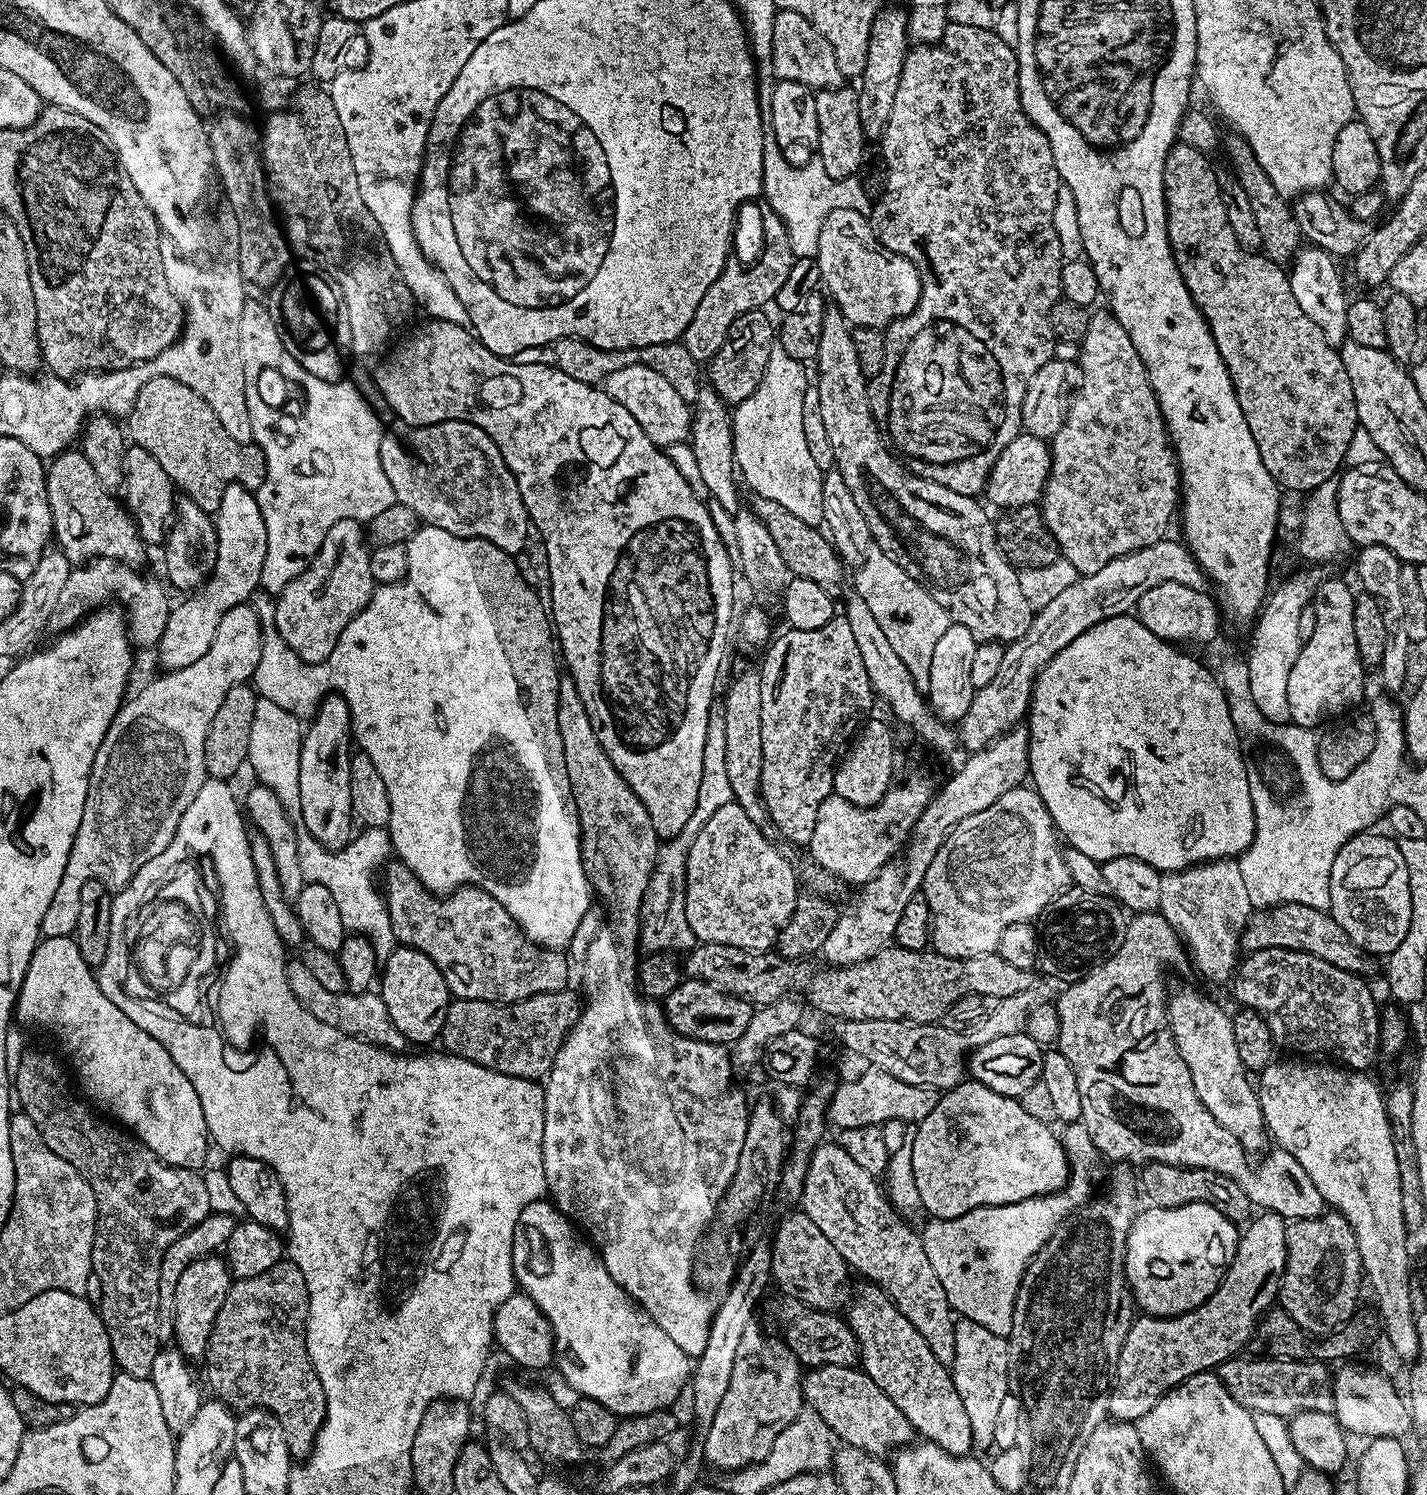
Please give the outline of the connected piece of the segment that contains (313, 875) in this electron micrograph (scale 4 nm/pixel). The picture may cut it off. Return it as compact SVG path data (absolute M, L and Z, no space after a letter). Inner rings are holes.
M368 827L361 829L353 837L351 843L337 852L323 848L308 832L304 835L304 875L305 884L318 884L329 890L338 907L345 931L362 935L372 943L377 961L388 960L390 954L398 946L393 932L392 919L384 904L381 891L374 886L374 871L379 871L387 863L391 855L392 839L388 827Z

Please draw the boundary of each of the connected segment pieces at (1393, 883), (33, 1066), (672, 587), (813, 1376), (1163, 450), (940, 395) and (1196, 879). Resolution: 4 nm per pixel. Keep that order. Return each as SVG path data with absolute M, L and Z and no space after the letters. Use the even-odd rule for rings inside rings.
M1367 830L1350 837L1338 850L1329 888L1332 917L1355 944L1373 954L1397 949L1409 929L1411 896L1406 861L1391 835L1379 836L1376 830Z
M25 1051L21 1055L14 1070L14 1096L30 1122L38 1126L38 1134L42 1134L46 1146L50 1146L50 1150L54 1150L58 1158L66 1158L66 1162L70 1162L70 1166L74 1166L74 1170L78 1170L78 1174L82 1174L82 1178L90 1182L90 1190L94 1190L96 1233L92 1247L92 1271L95 1279L100 1279L98 1311L106 1330L116 1328L120 1320L152 1320L152 1316L160 1320L160 1267L164 1251L178 1238L182 1238L186 1230L198 1226L198 1222L209 1216L214 1208L212 1196L200 1177L201 1173L190 1168L176 1168L165 1160L158 1159L139 1140L128 1146L128 1156L102 1156L102 1144L94 1144L96 1124L92 1119L97 1113L83 1099L80 1101L72 1097L59 1062L44 1052Z
M429 319L427 323L422 325L417 332L410 333L397 346L396 352L390 353L377 366L376 388L384 395L385 402L396 411L395 419L397 421L419 426L421 424L437 424L438 422L446 422L447 420L469 420L471 424L481 428L498 446L498 450L502 454L506 466L510 466L510 470L518 482L518 490L522 494L522 502L528 511L528 519L534 525L535 531L537 528L540 531L541 538L544 539L544 552L548 555L548 576L552 579L550 620L554 625L554 636L558 641L558 648L562 653L563 663L564 660L568 663L567 675L574 682L574 686L578 690L578 698L582 698L582 706L586 706L586 714L590 718L590 726L594 726L594 734L598 734L598 742L602 746L606 758L610 758L610 762L616 767L618 774L622 774L622 778L630 786L630 790L634 790L634 794L640 799L642 806L646 808L646 814L650 816L650 822L654 826L657 837L661 841L672 840L682 830L682 826L686 826L686 822L690 822L690 814L694 814L694 806L698 802L698 790L702 782L702 754L706 746L706 730L708 729L708 711L714 699L714 693L712 691L716 688L716 675L719 674L720 663L724 660L724 647L728 644L728 627L734 624L734 612L732 616L732 568L734 572L734 560L730 555L729 545L728 548L724 545L724 540L720 537L720 532L716 529L716 524L712 521L712 516L708 513L707 506L704 505L705 501L701 497L696 496L694 490L686 482L686 478L682 478L682 474L678 474L678 468L674 466L674 462L670 462L670 458L662 451L661 445L650 442L650 438L646 438L642 426L638 426L638 422L634 422L634 417L630 415L630 410L626 410L626 406L614 402L614 398L607 396L603 387L593 386L586 382L578 382L578 378L570 378L570 374L566 374L560 368L551 364L517 364L515 359L496 356L465 325L455 324L454 322L442 322L441 320L434 319Z
M822 1366L805 1371L802 1400L811 1411L817 1412L830 1430L834 1430L841 1445L849 1444L858 1450L868 1451L872 1456L884 1458L893 1450L913 1443L914 1429L906 1414L902 1414L902 1410L898 1410L898 1406L894 1406L878 1384L859 1367Z
M1111 310L1104 312L1093 311L1088 318L1088 329L1083 340L1078 345L1080 351L1080 368L1084 371L1084 377L1080 380L1080 389L1067 401L1064 414L1064 424L1057 430L1056 435L1051 437L1050 447L1052 450L1052 465L1048 481L1044 487L1044 493L1038 501L1038 507L1044 514L1044 521L1060 547L1060 555L1076 567L1080 576L1089 576L1106 562L1114 562L1114 558L1130 554L1134 550L1142 550L1154 542L1165 539L1168 523L1172 520L1172 511L1178 508L1178 493L1180 490L1180 469L1176 467L1176 453L1172 447L1172 441L1168 438L1168 427L1164 424L1164 415L1160 409L1158 398L1150 386L1150 378L1144 369L1142 358L1138 350L1134 350L1134 342L1130 342L1130 334L1126 334L1126 326L1118 322L1116 315Z
M949 23L945 28L943 36L934 44L917 43L909 47L908 56L904 59L902 66L902 78L898 78L898 91L894 93L894 107L890 109L890 122L886 122L886 130L881 134L878 147L884 151L884 164L888 167L888 173L884 176L884 193L880 197L875 197L870 208L870 223L879 247L888 248L891 252L897 252L899 256L905 256L907 260L918 270L920 275L920 297L916 303L918 314L938 314L938 312L962 312L960 318L964 318L964 330L950 326L950 324L938 324L930 326L924 330L914 344L908 344L908 348L902 348L902 338L900 332L904 332L904 322L892 321L884 332L886 342L886 362L882 362L882 370L878 370L876 376L871 377L868 385L869 404L872 407L873 418L880 426L886 429L886 436L897 444L897 449L901 453L905 450L912 450L918 454L924 454L934 460L948 460L948 458L958 458L964 456L972 450L976 450L980 444L984 444L990 436L990 430L996 422L996 402L994 406L980 410L978 406L964 402L964 400L950 400L948 394L948 382L950 378L984 378L982 366L990 364L996 370L996 382L1000 388L1002 396L1002 430L1000 430L1000 445L1003 448L1010 446L1010 442L1019 436L1022 429L1020 427L1020 411L1022 410L1022 398L1026 394L1026 386L1030 378L1046 362L1054 358L1052 352L1058 347L1056 336L1052 333L1050 326L1050 310L1055 306L1057 300L1061 299L1060 275L1062 266L1066 259L1062 246L1058 242L1058 230L1054 230L1054 202L1058 202L1058 190L1062 187L1062 181L1058 174L1058 166L1054 162L1054 150L1050 150L1047 132L1043 132L1039 124L1024 113L1024 107L1020 101L1020 75L1022 67L1018 59L1015 47L1006 42L995 30L979 29L978 26L958 25ZM908 352L906 358L902 360L902 368L898 372L898 378L892 378L894 374L894 364L898 362L898 354Z
M1232 858L1219 860L1205 860L1202 864L1194 864L1191 868L1184 868L1181 872L1165 872L1160 877L1162 890L1160 891L1160 915L1170 922L1180 934L1181 941L1187 955L1196 963L1196 968L1208 980L1220 984L1223 980L1231 981L1238 968L1238 955L1241 951L1240 935L1248 925L1248 917L1252 915L1254 907L1250 897L1246 894L1245 883L1237 861Z

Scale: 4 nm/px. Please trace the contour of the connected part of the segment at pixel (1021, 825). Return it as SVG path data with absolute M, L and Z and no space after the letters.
M1028 786L1010 790L994 806L986 806L986 810L978 810L978 814L970 814L970 818L958 822L942 842L938 854L934 854L922 889L932 911L931 947L950 958L993 955L1006 926L1035 921L1069 884L1062 844L1042 798Z

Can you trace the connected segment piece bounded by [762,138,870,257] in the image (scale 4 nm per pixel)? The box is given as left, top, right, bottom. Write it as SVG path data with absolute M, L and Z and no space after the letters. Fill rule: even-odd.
M773 138L765 139L762 154L763 199L768 199L767 207L780 215L786 226L793 257L815 257L818 250L818 234L826 218L834 210L849 208L867 213L870 208L870 196L856 178L835 180L826 174L826 169L818 158L799 166L792 164L782 154L778 142Z

